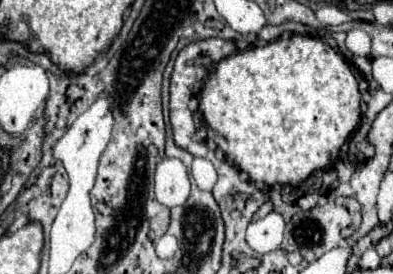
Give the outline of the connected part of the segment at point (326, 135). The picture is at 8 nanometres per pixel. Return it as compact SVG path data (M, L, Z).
M293 35L289 39L277 39L273 43L267 43L263 47L253 47L249 51L239 51L231 57L225 57L217 63L215 71L207 77L207 81L203 83L203 89L201 89L201 101L199 101L199 109L205 117L205 123L209 125L209 129L213 133L217 133L215 141L217 145L225 151L225 155L229 159L233 159L233 163L243 169L245 173L249 173L251 181L259 181L259 183L265 183L265 185L275 185L275 183L281 183L281 185L299 185L303 183L305 179L311 177L313 171L327 171L339 157L341 153L341 147L351 139L351 135L355 133L359 121L361 121L361 93L359 93L359 85L357 85L357 79L353 77L353 71L351 67L347 65L347 61L327 43L323 43L321 39L317 37L309 37L309 35Z

